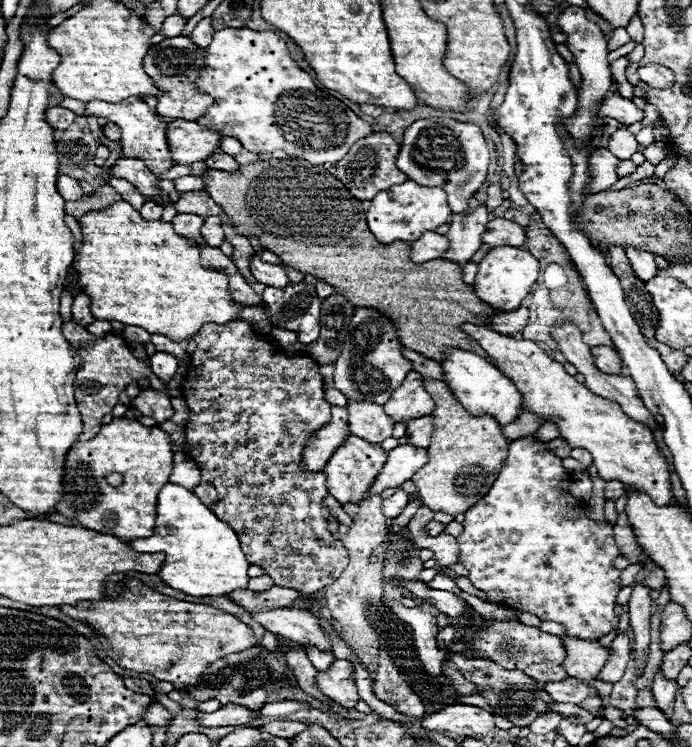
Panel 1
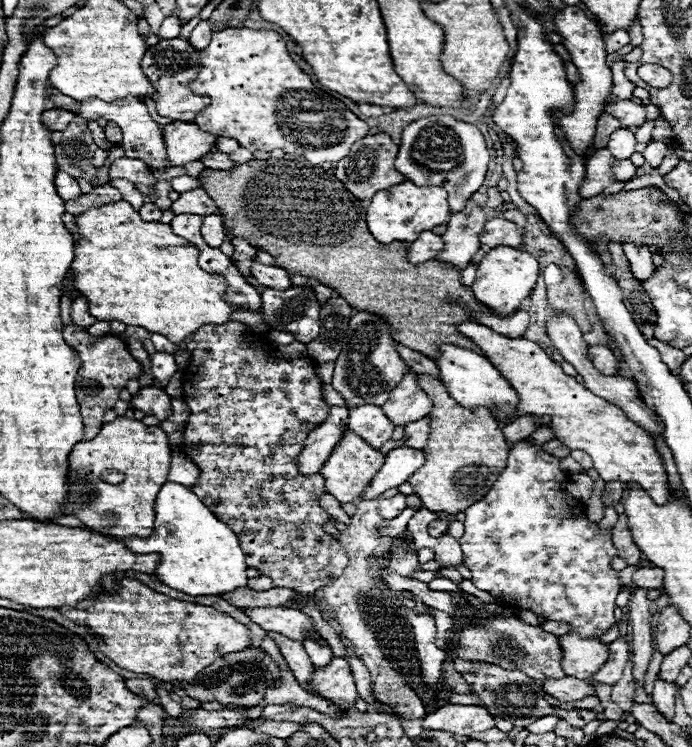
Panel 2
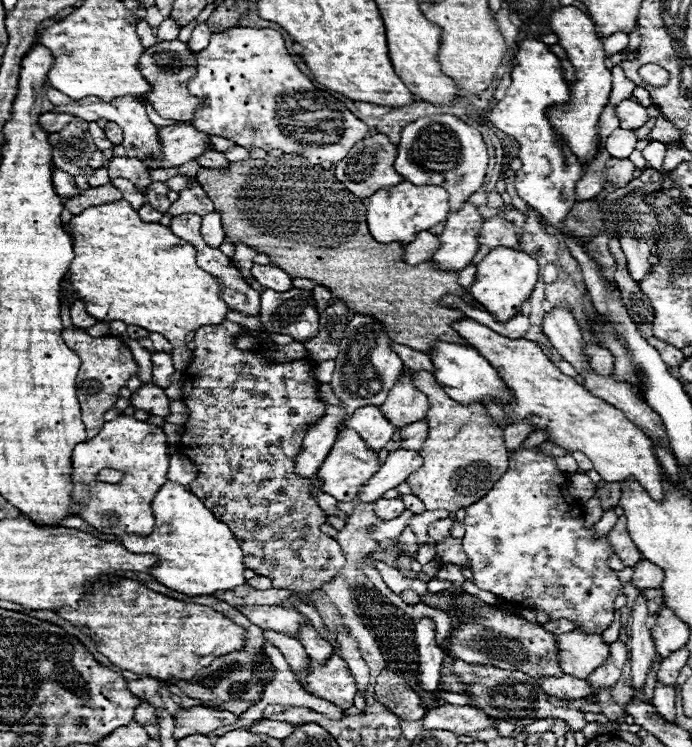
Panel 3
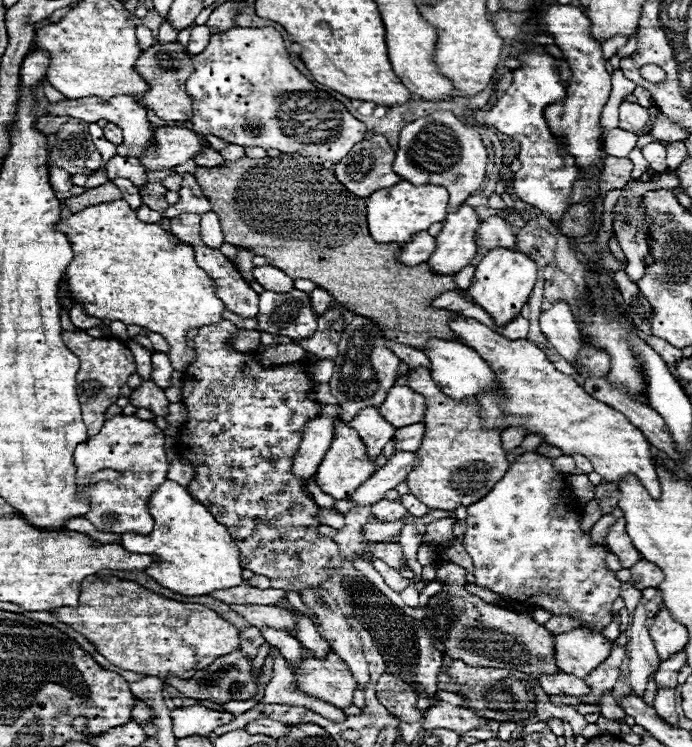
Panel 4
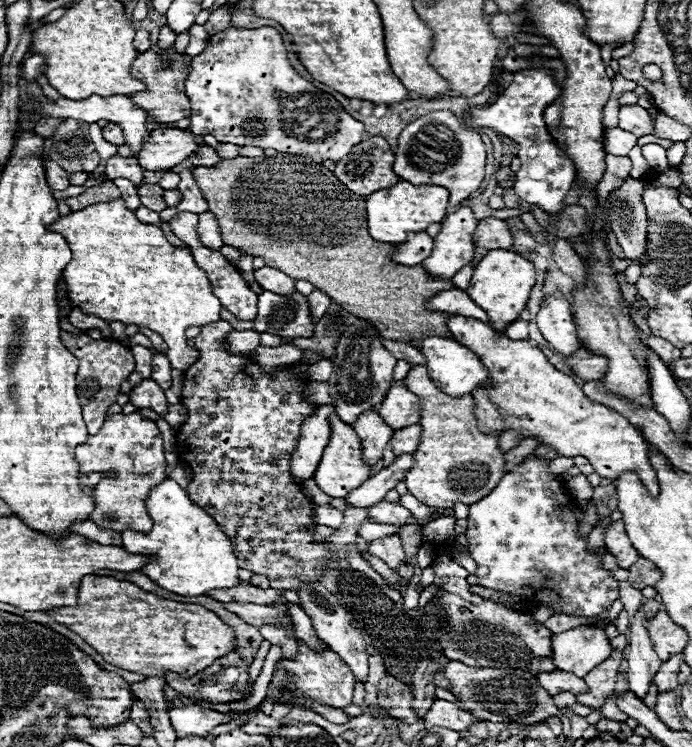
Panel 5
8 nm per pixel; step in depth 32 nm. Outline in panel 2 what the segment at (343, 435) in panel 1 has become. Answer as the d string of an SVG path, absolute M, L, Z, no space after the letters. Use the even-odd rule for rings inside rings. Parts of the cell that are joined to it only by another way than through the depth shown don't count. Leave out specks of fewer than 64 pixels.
M330 406L330 416L318 428L314 428L306 442L304 450L298 456L298 470L302 474L316 474L332 454L332 450L340 444L346 434L348 408L346 406Z

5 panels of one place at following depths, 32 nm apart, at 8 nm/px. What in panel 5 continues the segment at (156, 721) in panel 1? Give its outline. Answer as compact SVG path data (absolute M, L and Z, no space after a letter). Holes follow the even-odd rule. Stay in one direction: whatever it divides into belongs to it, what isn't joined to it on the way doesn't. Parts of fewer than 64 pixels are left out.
M134 700L132 710L130 710L130 720L134 724L138 724L140 728L142 728L142 724L148 726L148 710L146 710L146 706L140 700Z

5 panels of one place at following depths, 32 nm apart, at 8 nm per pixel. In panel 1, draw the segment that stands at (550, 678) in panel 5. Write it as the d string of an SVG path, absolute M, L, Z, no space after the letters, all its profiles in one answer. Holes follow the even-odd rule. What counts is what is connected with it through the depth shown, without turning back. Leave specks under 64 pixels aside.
M558 680L558 682L548 682L544 686L544 690L554 698L554 702L572 702L572 704L580 704L586 698L594 698L598 696L598 692L594 688L590 688L586 682L582 680Z

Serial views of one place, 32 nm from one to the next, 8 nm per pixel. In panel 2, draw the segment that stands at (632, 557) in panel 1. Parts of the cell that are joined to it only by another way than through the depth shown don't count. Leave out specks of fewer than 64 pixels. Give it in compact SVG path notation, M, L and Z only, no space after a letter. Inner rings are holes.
M620 514L616 526L612 528L612 540L614 540L616 548L618 548L618 556L624 558L630 566L634 566L634 564L640 562L642 552L640 552L640 548L636 546L634 538L632 538L628 526L626 526L626 514Z

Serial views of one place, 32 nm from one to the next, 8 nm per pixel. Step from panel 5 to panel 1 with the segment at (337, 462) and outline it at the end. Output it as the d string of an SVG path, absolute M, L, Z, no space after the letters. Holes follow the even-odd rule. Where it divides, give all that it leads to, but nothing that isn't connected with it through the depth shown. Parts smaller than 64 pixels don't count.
M348 436L346 444L340 446L340 450L336 450L332 454L332 458L328 460L326 468L322 470L326 474L326 486L328 492L340 502L340 504L360 504L366 496L368 496L368 488L372 488L376 476L380 474L380 468L384 468L384 460L388 458L388 452L378 446L378 444L370 444L358 436Z

